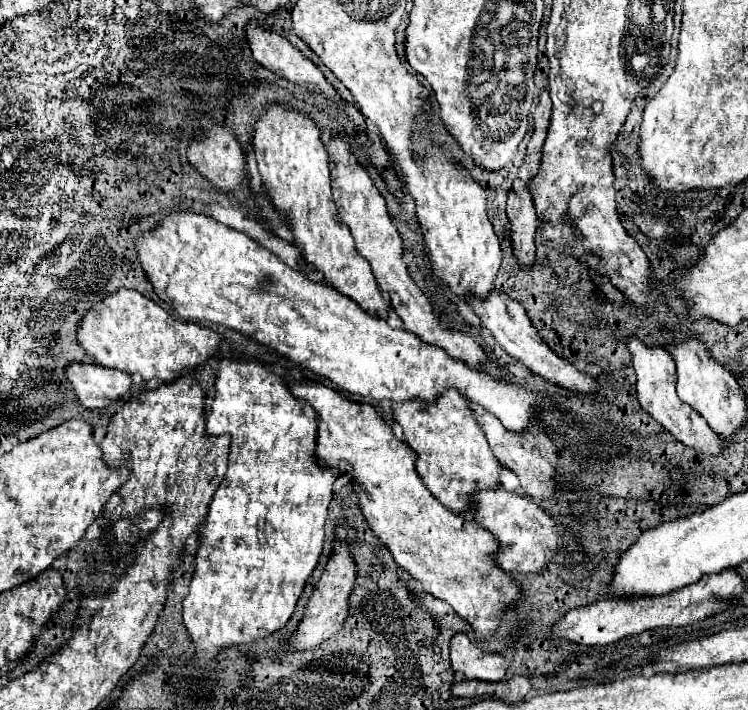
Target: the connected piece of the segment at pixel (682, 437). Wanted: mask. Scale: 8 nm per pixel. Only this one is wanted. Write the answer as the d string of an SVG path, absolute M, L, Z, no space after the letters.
M636 337L630 339L628 351L632 355L632 365L638 375L636 389L638 389L638 401L642 405L642 409L646 413L650 413L680 443L684 443L704 455L712 455L712 457L720 455L726 449L724 441L710 429L710 425L704 421L704 417L700 413L696 413L696 409L692 409L690 405L684 405L676 395L676 365L674 365L672 355L662 347L648 347Z

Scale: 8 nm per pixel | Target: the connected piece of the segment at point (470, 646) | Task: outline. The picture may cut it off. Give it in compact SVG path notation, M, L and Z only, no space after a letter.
M456 633L450 641L450 665L454 673L462 673L464 679L502 681L506 669L512 663L514 647L508 645L506 653L482 653L466 635Z

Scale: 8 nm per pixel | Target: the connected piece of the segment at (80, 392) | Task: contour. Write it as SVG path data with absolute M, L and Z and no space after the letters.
M72 363L64 373L78 401L88 409L102 409L124 397L132 387L130 375L94 363Z

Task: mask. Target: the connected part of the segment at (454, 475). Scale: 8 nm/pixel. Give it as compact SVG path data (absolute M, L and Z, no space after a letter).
M448 389L436 405L424 405L422 401L394 403L394 419L404 429L404 441L418 455L416 471L430 493L452 513L466 515L472 509L472 497L482 489L498 489L500 461L494 457L484 431L480 429L474 411L460 393Z

